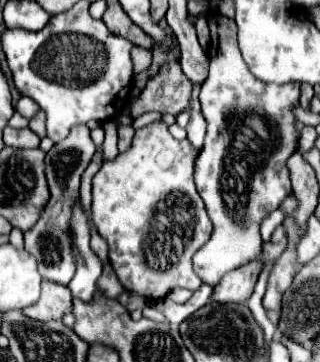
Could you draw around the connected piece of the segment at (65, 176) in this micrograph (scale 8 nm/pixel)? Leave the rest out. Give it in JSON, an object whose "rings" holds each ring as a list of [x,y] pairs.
{"rings":[[[74,125],[70,135],[56,143],[48,153],[46,153],[46,179],[50,185],[50,201],[44,209],[44,213],[40,215],[38,223],[24,233],[24,241],[26,241],[26,251],[30,255],[36,257],[38,261],[38,271],[44,279],[60,283],[60,285],[68,285],[70,279],[74,277],[74,257],[70,253],[70,229],[68,229],[68,221],[72,215],[72,203],[78,199],[78,189],[80,189],[80,177],[84,173],[84,169],[88,167],[90,159],[92,159],[92,137],[90,137],[90,129],[86,125]]]}

